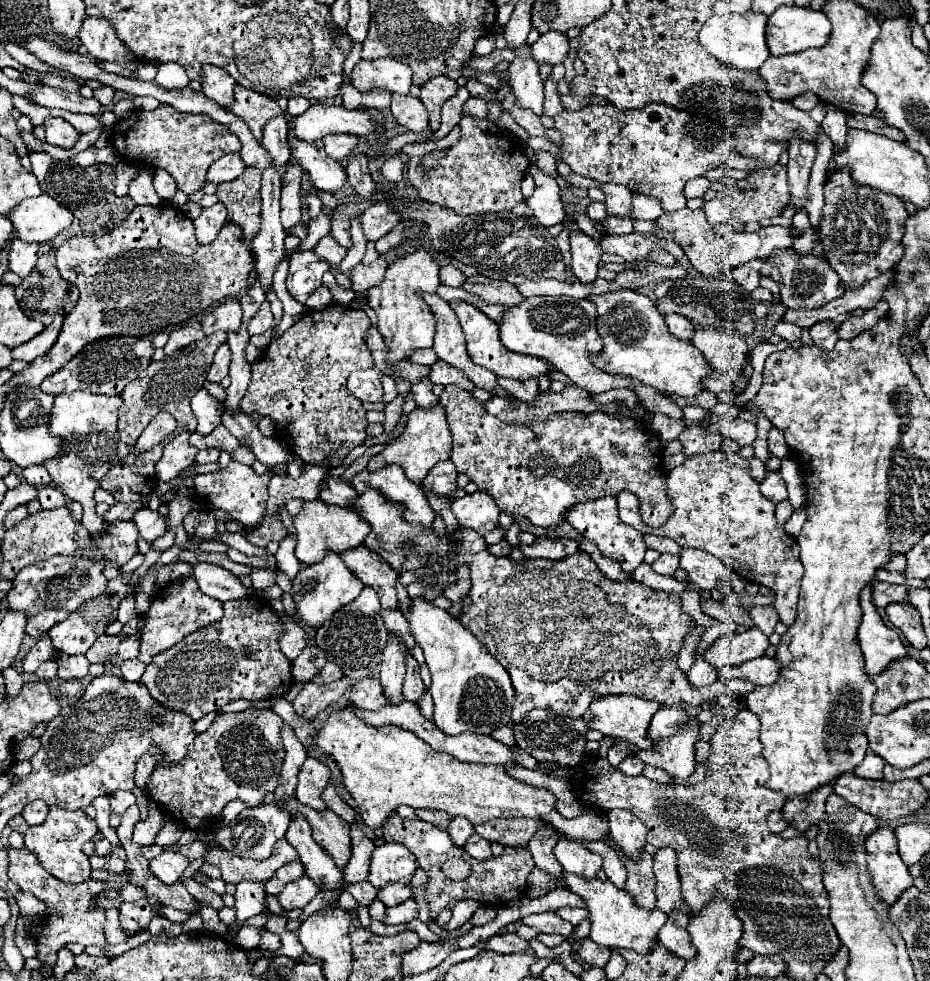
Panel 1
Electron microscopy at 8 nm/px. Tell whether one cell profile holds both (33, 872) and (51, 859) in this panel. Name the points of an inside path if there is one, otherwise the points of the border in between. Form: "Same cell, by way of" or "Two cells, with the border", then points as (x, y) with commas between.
Two cells, with the border (25, 848), (35, 853), (42, 867), (50, 875), (57, 877), (60, 881), (64, 881), (64, 883), (78, 884), (91, 878)

